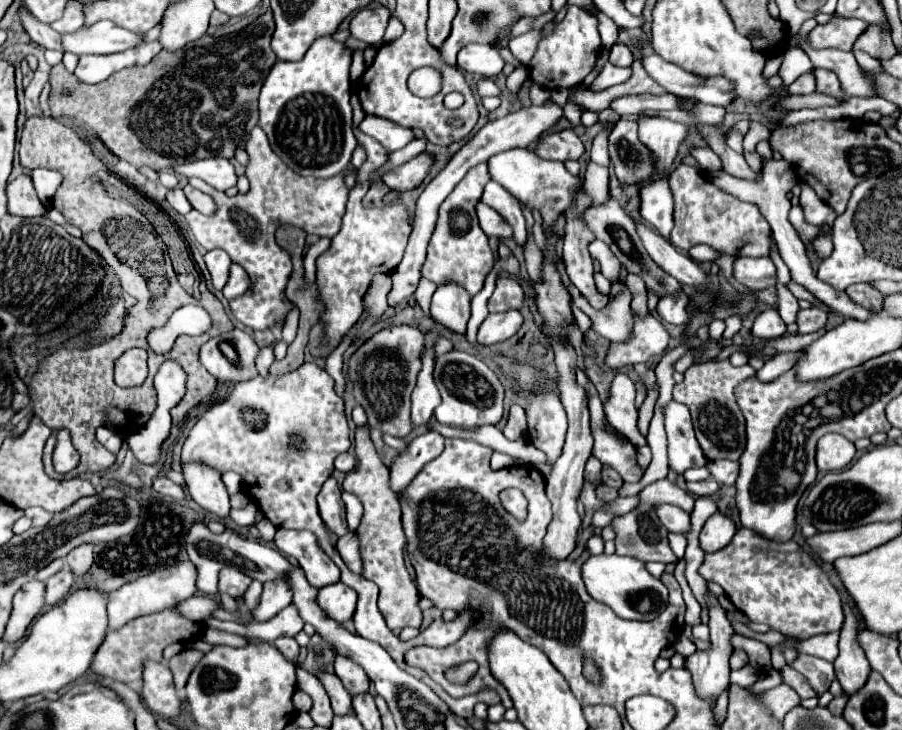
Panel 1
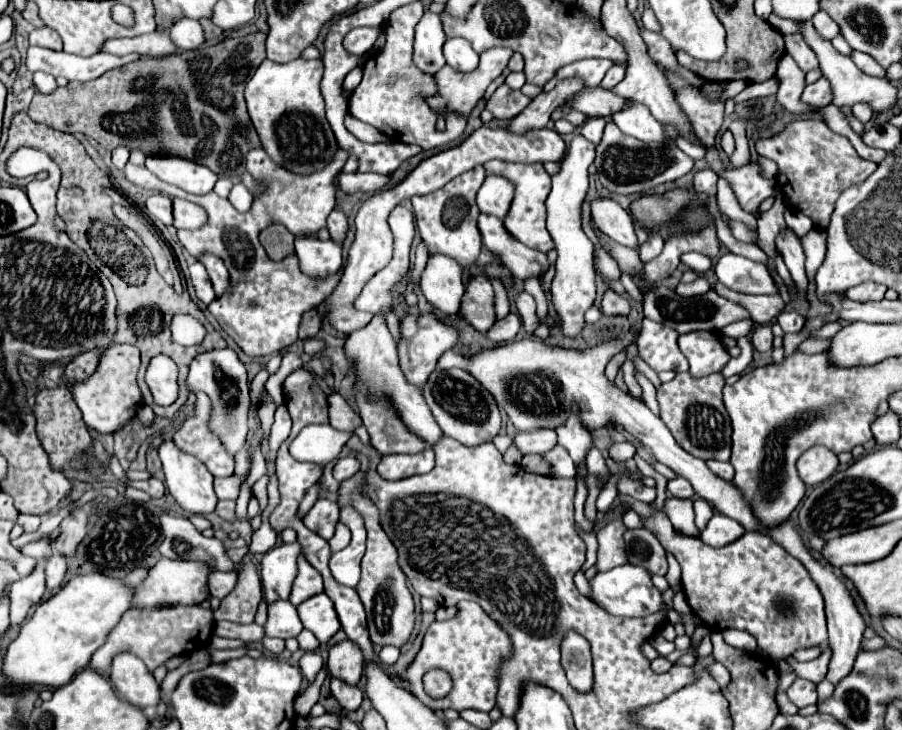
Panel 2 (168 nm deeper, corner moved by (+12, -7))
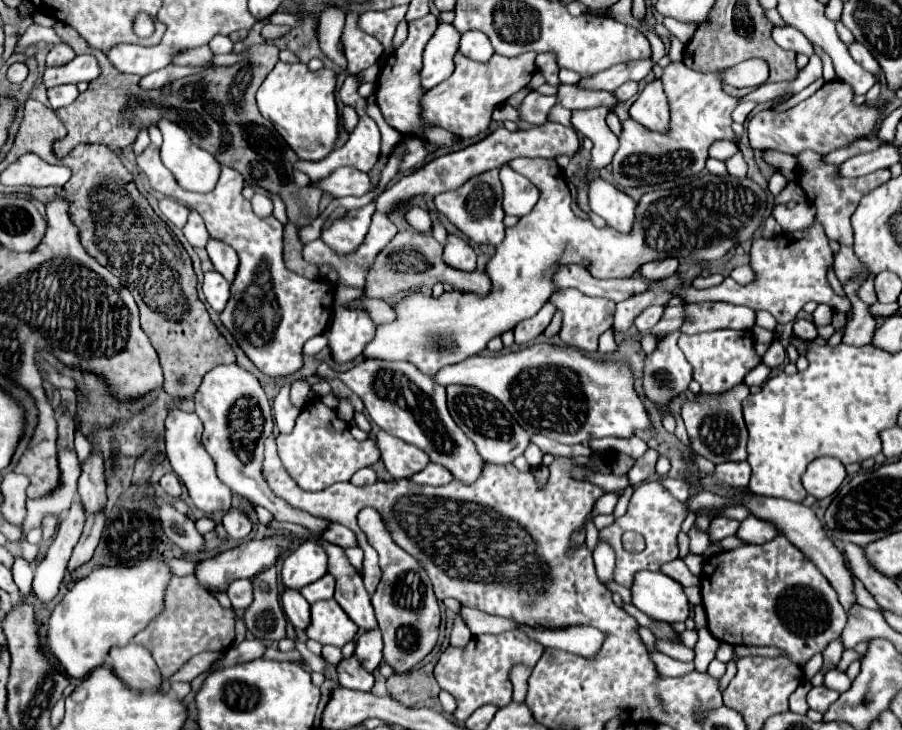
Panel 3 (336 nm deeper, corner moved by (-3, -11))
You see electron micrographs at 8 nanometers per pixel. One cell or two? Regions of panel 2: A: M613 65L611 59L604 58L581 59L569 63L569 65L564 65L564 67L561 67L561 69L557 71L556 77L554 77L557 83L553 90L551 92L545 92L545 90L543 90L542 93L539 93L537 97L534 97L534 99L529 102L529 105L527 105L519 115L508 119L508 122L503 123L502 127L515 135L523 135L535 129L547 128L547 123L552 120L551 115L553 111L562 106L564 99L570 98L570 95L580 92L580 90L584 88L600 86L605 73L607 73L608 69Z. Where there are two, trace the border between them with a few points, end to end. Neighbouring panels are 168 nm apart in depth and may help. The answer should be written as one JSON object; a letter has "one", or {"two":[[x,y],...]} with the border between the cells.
{"A":{"two":[[557,81],[564,78],[578,78],[584,87]]}}

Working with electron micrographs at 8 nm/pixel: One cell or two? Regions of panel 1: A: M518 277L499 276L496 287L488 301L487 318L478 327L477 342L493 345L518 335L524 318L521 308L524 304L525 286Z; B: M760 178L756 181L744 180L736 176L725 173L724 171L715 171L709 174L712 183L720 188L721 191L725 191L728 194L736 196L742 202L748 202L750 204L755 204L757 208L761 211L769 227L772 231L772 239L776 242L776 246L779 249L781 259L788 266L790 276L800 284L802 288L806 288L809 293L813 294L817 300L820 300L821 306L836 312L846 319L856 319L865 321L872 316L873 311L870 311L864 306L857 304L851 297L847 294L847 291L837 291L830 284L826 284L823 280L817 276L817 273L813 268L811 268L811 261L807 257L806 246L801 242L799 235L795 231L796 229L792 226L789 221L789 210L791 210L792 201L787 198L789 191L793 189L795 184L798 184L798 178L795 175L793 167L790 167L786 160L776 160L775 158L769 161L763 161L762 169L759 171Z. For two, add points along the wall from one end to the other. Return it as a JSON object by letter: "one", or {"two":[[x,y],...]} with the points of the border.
{"A":{"two":[[520,310],[508,309],[506,311],[488,313]]},"B":"one"}

